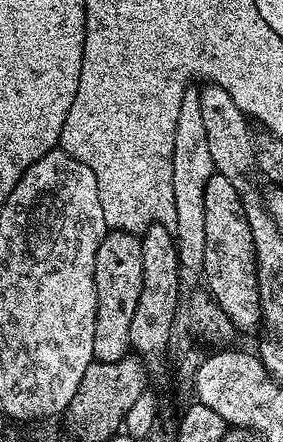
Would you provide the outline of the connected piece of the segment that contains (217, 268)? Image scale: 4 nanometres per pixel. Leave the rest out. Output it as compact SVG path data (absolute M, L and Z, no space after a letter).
M219 174L209 177L205 187L205 257L202 278L216 305L240 332L260 326L257 269L253 235L246 221L241 197L229 179Z

